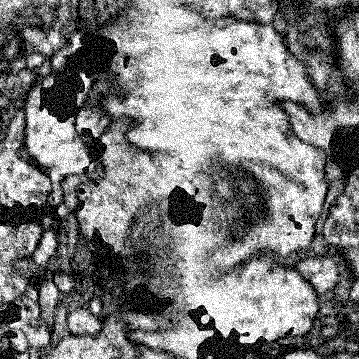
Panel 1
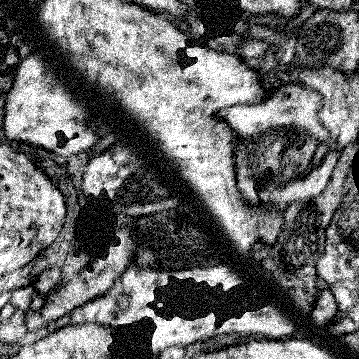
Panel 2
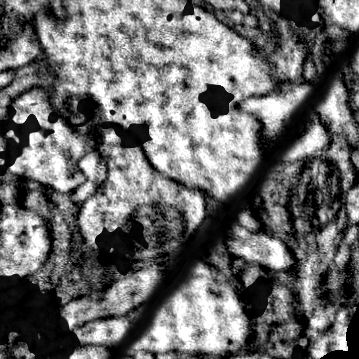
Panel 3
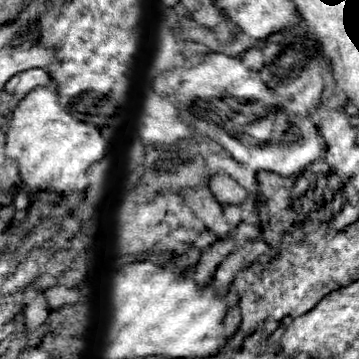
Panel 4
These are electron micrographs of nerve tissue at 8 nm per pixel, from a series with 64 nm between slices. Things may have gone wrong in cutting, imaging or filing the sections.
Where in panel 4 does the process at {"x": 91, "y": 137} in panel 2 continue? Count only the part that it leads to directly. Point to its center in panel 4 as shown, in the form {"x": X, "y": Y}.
{"x": 53, "y": 148}

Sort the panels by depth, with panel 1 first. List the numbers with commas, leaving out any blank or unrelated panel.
1, 2, 3, 4

